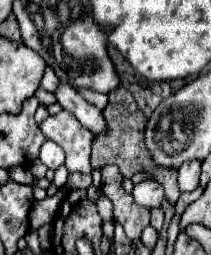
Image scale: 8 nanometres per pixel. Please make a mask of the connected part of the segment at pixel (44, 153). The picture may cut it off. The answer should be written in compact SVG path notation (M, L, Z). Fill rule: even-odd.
M47 140L43 146L41 146L41 154L39 154L39 160L47 166L47 168L59 168L63 162L65 162L65 152L51 140Z

